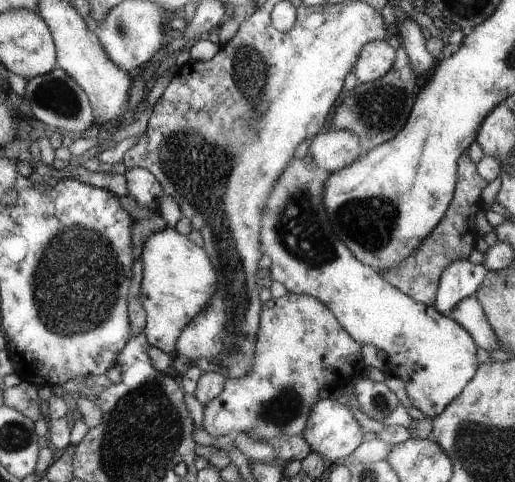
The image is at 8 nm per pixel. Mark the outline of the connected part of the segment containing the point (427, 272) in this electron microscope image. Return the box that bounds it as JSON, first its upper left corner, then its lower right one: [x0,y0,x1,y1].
[381,153,487,306]

